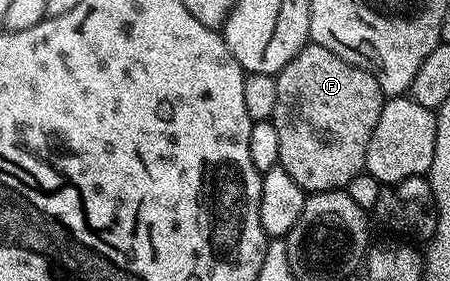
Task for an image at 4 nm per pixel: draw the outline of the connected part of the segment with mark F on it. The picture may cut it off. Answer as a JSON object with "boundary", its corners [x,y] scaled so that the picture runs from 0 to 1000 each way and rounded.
{"boundary":[[[691,149],[671,171],[631,246],[620,253],[613,302],[613,388],[604,434],[622,488],[622,591],[682,687],[764,673],[782,630],[802,616],[813,587],[818,502],[844,431],[853,342],[836,274],[720,174],[709,153]]]}

